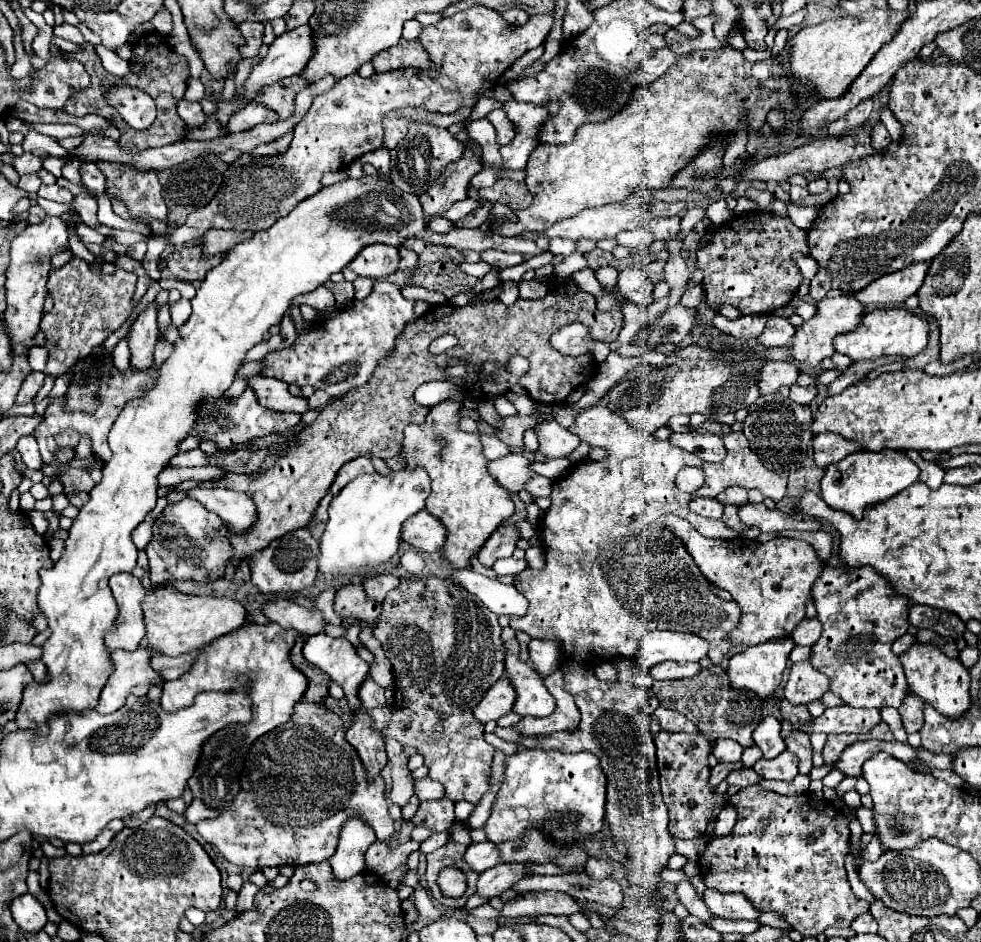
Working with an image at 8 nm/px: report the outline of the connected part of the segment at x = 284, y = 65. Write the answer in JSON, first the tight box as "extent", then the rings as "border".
{"extent":[245,26,313,100],"border":[[[299,26],[275,38],[267,56],[257,64],[247,78],[245,92],[251,100],[263,86],[275,84],[281,78],[301,74],[313,56],[313,34],[309,26]]]}

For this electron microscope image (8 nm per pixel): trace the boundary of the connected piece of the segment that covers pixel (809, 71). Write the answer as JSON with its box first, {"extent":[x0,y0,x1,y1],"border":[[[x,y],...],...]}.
{"extent":[791,8,909,100],"border":[[[873,8],[865,12],[861,18],[843,16],[843,18],[821,22],[817,26],[801,28],[801,32],[791,40],[793,76],[817,86],[819,98],[829,100],[829,98],[843,96],[845,90],[851,86],[851,80],[855,80],[865,70],[865,66],[873,60],[879,48],[893,38],[893,34],[907,20],[907,16],[909,10],[895,12],[893,8],[887,10]]]}

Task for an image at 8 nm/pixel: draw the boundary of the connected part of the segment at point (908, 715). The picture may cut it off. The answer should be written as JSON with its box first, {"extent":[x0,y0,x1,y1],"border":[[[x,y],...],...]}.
{"extent":[899,696,923,734],"border":[[[905,696],[905,702],[899,708],[901,722],[907,734],[919,732],[923,726],[923,700],[919,696]]]}

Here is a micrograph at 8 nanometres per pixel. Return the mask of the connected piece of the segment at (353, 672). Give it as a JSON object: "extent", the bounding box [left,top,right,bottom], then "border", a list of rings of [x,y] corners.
{"extent":[303,634,369,704],"border":[[[325,634],[309,636],[303,646],[303,656],[329,674],[333,682],[341,684],[345,698],[351,704],[357,700],[357,690],[369,674],[369,664],[357,656],[349,640],[331,638]]]}

